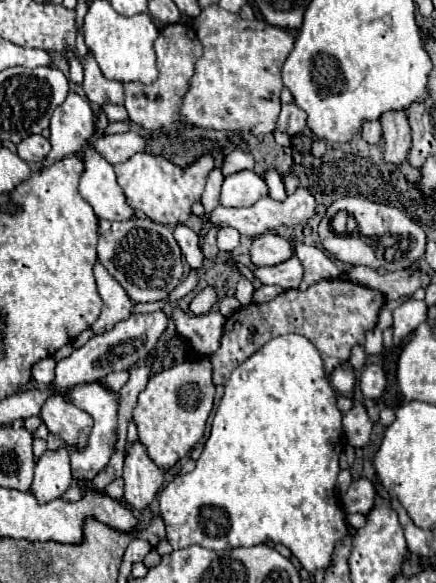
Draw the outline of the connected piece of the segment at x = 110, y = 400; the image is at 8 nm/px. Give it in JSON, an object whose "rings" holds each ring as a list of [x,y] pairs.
{"rings":[[[84,383],[84,385],[76,385],[72,389],[72,403],[78,405],[80,409],[88,411],[94,417],[94,427],[88,439],[88,447],[86,451],[78,451],[70,445],[66,445],[70,449],[70,459],[72,459],[72,475],[74,479],[94,479],[96,473],[110,461],[112,455],[112,447],[114,447],[114,439],[116,439],[116,409],[118,409],[118,393],[102,387],[100,383]]]}

